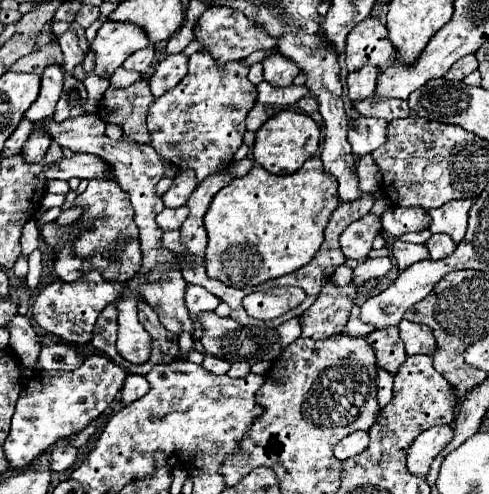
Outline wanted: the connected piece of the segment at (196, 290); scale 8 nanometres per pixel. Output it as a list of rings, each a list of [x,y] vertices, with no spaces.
[[[188,285],[186,287],[186,295],[184,295],[184,303],[188,307],[190,319],[194,323],[194,331],[192,331],[192,339],[200,341],[204,327],[200,323],[200,315],[214,311],[220,305],[220,299],[216,299],[212,293],[208,293],[204,287],[196,287],[196,285]]]

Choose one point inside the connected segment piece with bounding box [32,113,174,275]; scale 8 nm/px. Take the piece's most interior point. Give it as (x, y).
(136, 168)

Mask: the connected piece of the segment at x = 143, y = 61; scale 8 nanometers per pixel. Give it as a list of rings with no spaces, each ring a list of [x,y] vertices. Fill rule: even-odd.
[[[148,45],[146,49],[140,49],[136,53],[132,53],[122,67],[128,71],[136,71],[136,73],[146,73],[146,69],[152,65],[154,61],[154,53],[156,53],[156,45]]]

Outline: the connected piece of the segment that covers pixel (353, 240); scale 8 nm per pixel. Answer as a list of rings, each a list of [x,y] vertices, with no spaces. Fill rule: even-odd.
[[[372,213],[364,215],[362,219],[358,219],[358,223],[352,223],[348,229],[344,229],[344,233],[340,235],[340,249],[344,257],[356,261],[366,259],[378,229],[380,229],[380,219]]]

